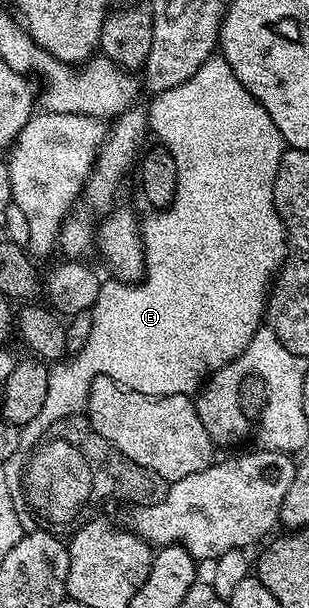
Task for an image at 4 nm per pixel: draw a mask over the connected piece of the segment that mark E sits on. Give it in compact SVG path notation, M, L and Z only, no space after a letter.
M209 58L206 63L200 67L200 69L192 75L186 82L182 82L178 86L174 86L170 90L165 92L157 92L151 97L152 105L147 105L146 108L146 124L149 129L152 128L156 131L156 136L161 145L168 149L168 152L174 158L176 163L176 193L172 199L171 204L167 208L161 208L159 210L153 211L152 217L147 221L146 219L142 224L142 235L144 238L144 274L139 282L125 282L123 280L117 280L115 278L108 278L103 281L98 290L98 298L91 306L92 313L92 325L90 326L90 338L86 338L86 346L82 346L82 350L75 353L71 357L72 361L68 361L68 358L61 359L59 362L53 363L48 370L48 381L46 382L46 402L42 405L42 410L36 417L33 418L30 423L23 425L21 427L20 433L24 437L24 444L19 444L18 448L24 448L24 452L28 455L31 454L32 448L39 442L42 438L44 432L49 431L52 424L57 424L59 420L65 420L67 416L74 416L83 413L88 406L88 395L90 394L90 386L94 382L96 376L106 376L108 378L114 378L114 382L118 382L122 385L125 390L130 392L137 392L138 394L146 394L147 396L186 396L195 393L197 389L205 383L206 380L211 376L213 372L217 372L219 368L224 368L228 363L234 358L238 358L242 354L242 350L246 350L246 346L254 338L254 334L261 328L262 321L266 316L266 301L268 299L268 293L270 291L270 285L273 283L274 277L277 275L278 269L281 264L284 263L284 257L288 254L288 242L284 235L284 223L280 221L280 216L276 212L276 207L274 206L274 194L272 193L272 187L274 186L274 178L276 177L276 171L278 170L278 162L282 158L282 154L286 151L286 145L283 138L280 136L280 131L278 126L274 126L274 122L270 118L270 114L266 109L261 106L259 102L256 101L251 94L246 91L242 86L242 82L238 82L238 78L234 74L234 70L227 62L222 58Z

